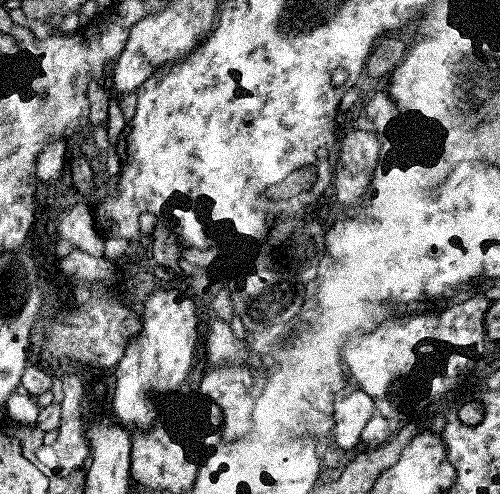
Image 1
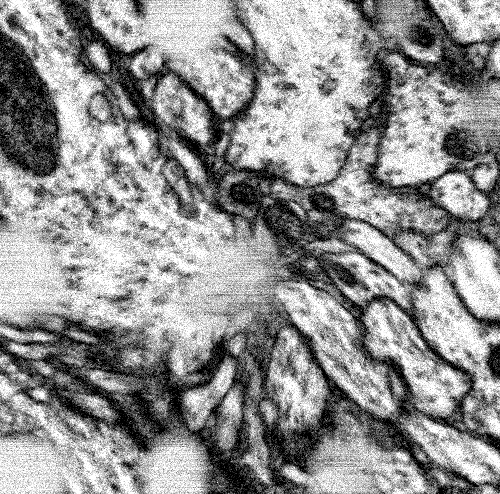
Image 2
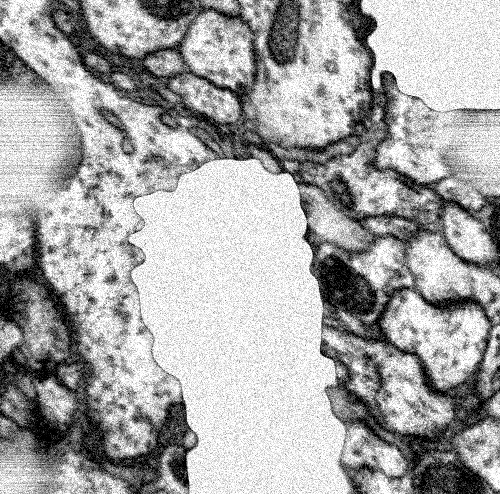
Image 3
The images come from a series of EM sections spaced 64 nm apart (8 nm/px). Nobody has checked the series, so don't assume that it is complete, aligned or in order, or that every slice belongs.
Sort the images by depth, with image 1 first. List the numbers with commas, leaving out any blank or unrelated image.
1, 2, 3

